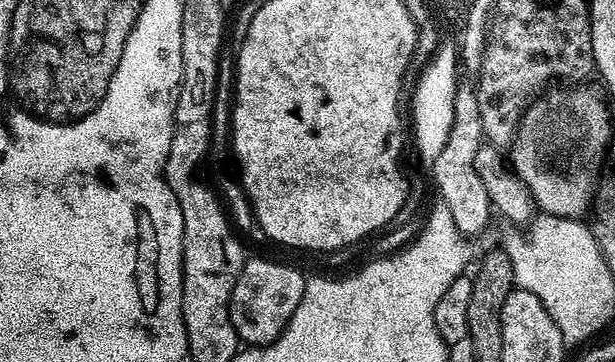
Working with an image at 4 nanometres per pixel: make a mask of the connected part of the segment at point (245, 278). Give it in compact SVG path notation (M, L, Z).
M250 257L235 280L235 288L229 301L231 324L238 339L249 346L268 346L285 330L299 300L305 291L306 275L301 275L293 266L272 262L269 258Z

